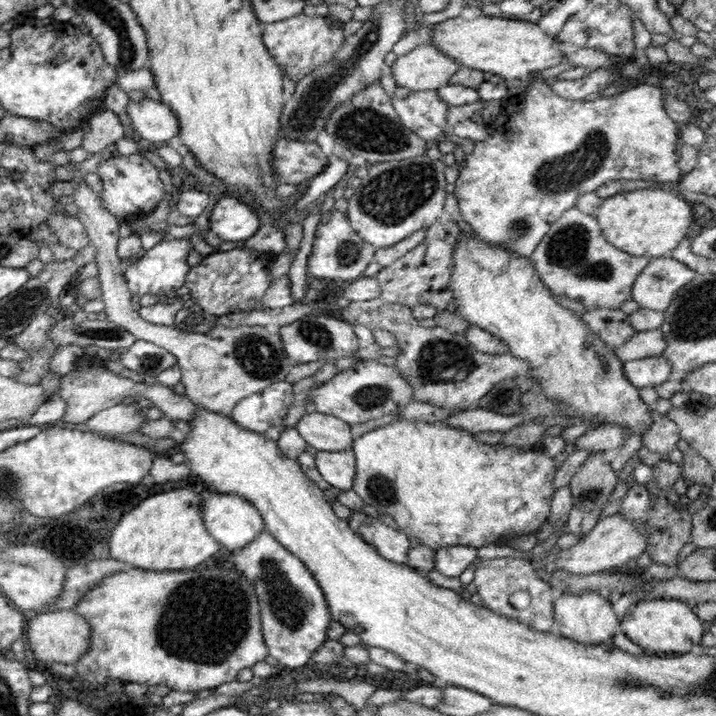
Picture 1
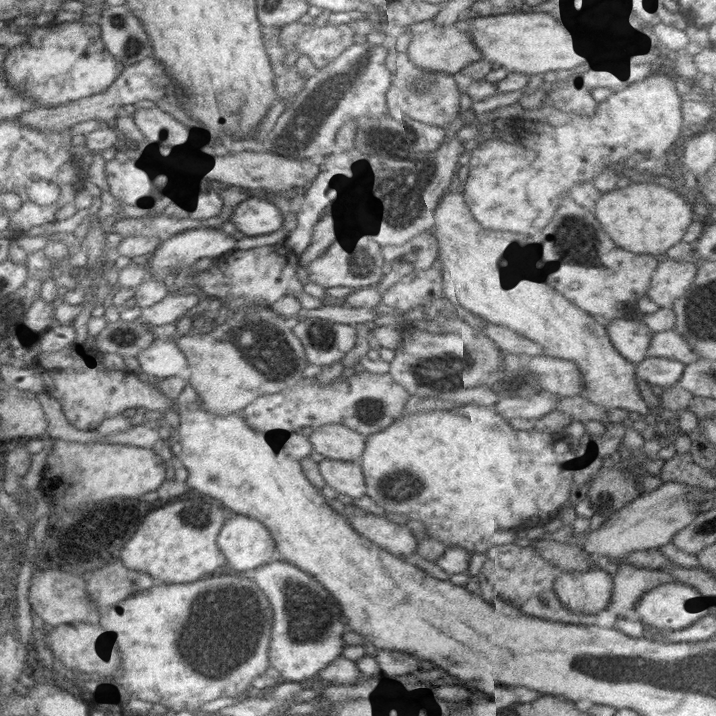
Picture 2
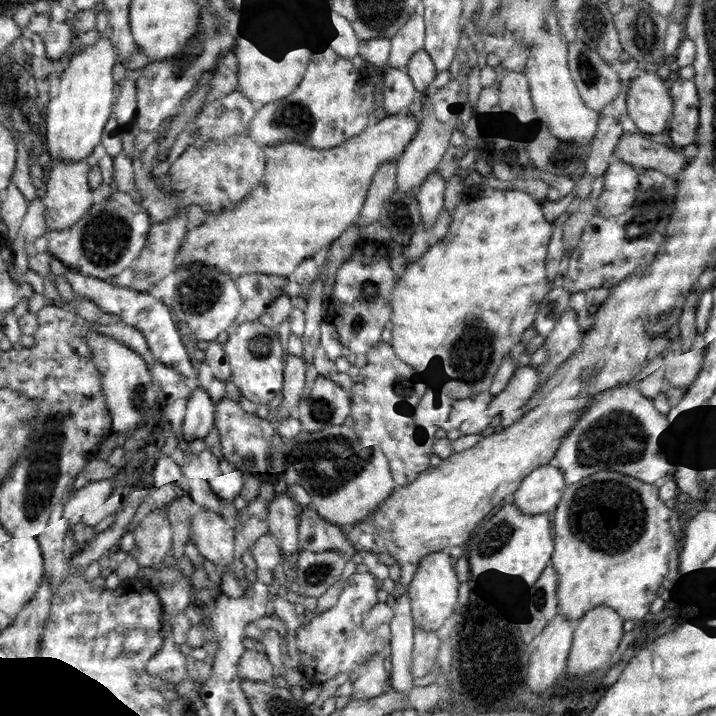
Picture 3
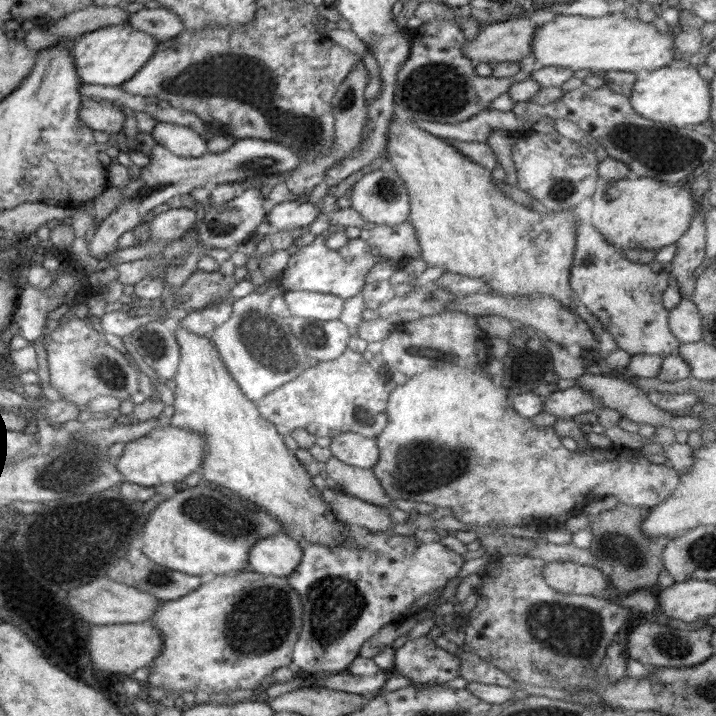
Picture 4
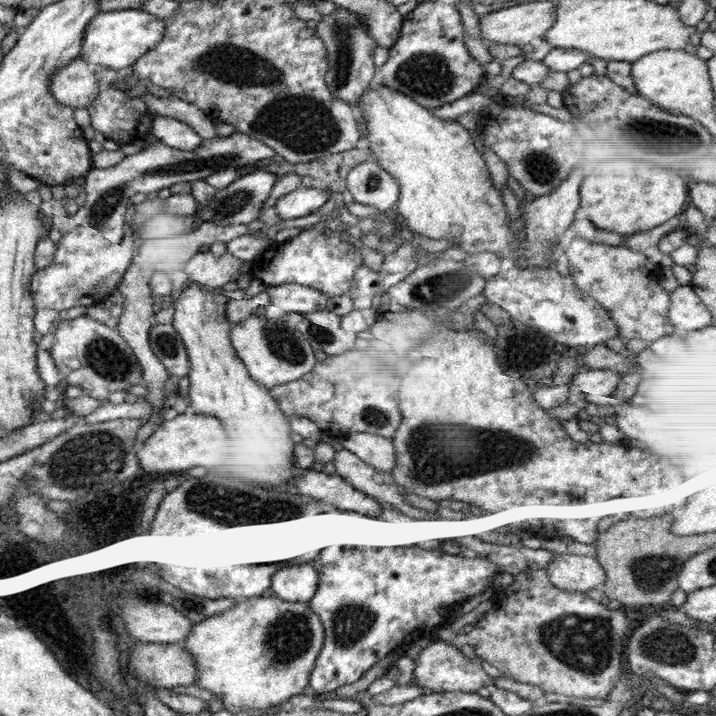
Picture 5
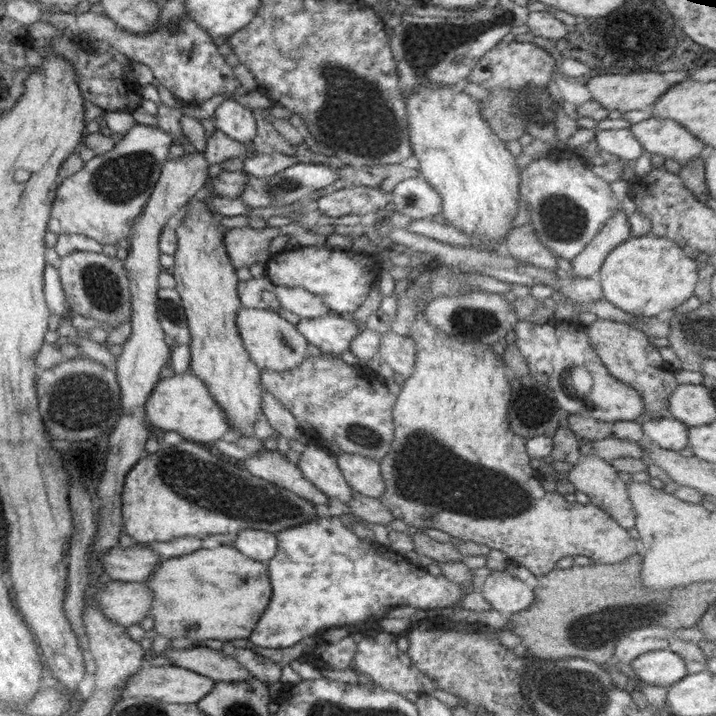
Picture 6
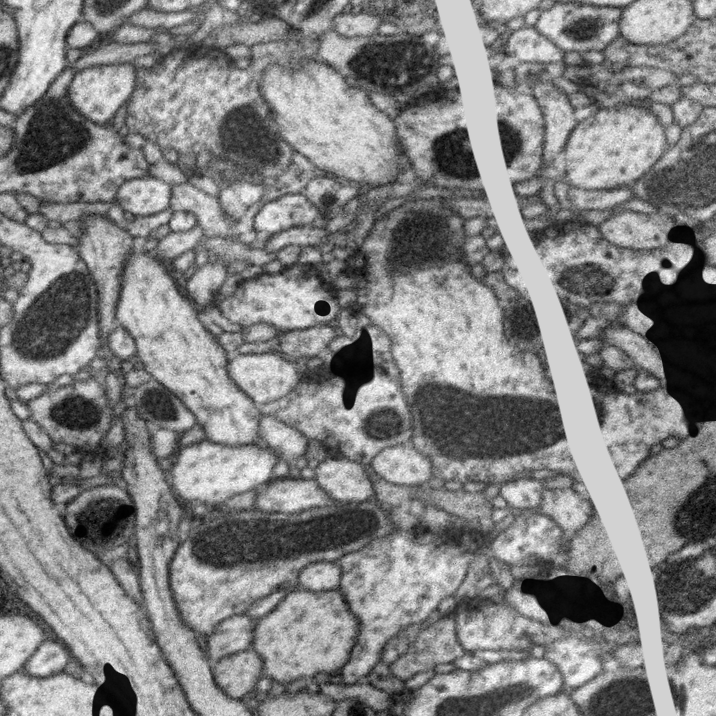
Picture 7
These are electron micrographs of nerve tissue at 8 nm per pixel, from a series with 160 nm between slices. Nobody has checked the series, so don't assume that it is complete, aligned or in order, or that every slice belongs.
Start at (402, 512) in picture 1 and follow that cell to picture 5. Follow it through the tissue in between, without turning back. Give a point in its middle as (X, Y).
(470, 432)

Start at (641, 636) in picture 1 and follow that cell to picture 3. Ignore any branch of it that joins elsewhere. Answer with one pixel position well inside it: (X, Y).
(650, 106)

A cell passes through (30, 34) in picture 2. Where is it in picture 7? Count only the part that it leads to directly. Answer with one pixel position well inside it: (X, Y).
(98, 94)

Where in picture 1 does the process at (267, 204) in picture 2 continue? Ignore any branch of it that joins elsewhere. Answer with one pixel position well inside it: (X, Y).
(230, 219)

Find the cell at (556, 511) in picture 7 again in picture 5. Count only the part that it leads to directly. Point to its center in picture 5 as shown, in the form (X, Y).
(573, 573)

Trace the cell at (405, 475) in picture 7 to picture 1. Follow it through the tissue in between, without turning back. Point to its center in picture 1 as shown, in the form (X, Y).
(322, 432)

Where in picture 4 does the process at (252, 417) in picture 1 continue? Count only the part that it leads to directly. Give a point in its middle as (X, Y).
(345, 395)

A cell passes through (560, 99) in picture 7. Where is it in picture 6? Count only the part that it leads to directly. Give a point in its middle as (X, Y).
(590, 261)

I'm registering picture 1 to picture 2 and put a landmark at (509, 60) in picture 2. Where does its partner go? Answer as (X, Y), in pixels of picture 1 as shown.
(507, 65)

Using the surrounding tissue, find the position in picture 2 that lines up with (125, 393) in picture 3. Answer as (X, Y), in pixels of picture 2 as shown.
(282, 146)

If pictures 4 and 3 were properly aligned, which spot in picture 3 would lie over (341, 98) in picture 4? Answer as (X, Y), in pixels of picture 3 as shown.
(94, 330)

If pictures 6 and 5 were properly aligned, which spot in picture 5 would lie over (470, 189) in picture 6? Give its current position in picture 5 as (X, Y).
(419, 161)

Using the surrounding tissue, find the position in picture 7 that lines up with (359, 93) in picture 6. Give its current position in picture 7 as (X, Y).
(237, 121)

